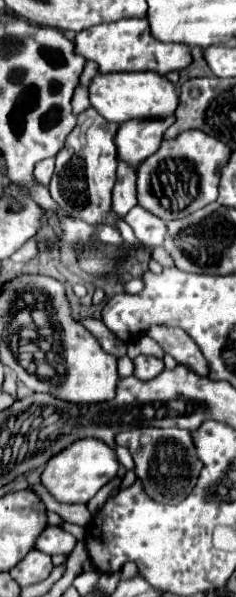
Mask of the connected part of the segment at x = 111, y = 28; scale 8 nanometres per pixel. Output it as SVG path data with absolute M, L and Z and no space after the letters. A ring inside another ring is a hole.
M147 17L143 19L123 19L121 23L107 23L101 27L91 27L91 31L81 31L75 37L75 51L85 59L99 65L99 73L109 71L157 71L167 75L169 71L181 71L191 65L193 57L183 43L163 43L151 35Z

